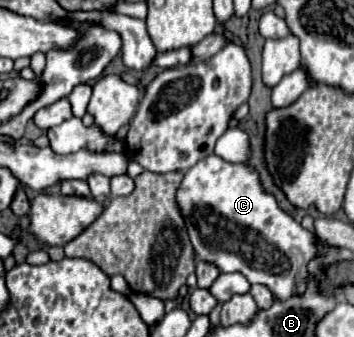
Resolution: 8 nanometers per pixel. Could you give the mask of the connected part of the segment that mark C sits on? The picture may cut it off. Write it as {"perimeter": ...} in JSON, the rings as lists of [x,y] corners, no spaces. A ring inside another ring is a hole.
{"perimeter":[[[207,155],[197,165],[193,165],[181,179],[175,201],[179,205],[181,217],[185,221],[195,261],[213,263],[221,273],[241,273],[249,283],[265,285],[275,299],[287,301],[293,295],[302,295],[312,282],[307,273],[311,259],[319,257],[319,247],[331,247],[315,233],[303,229],[291,215],[287,215],[275,201],[273,193],[265,191],[259,173],[249,163],[227,163],[217,155]]]}

